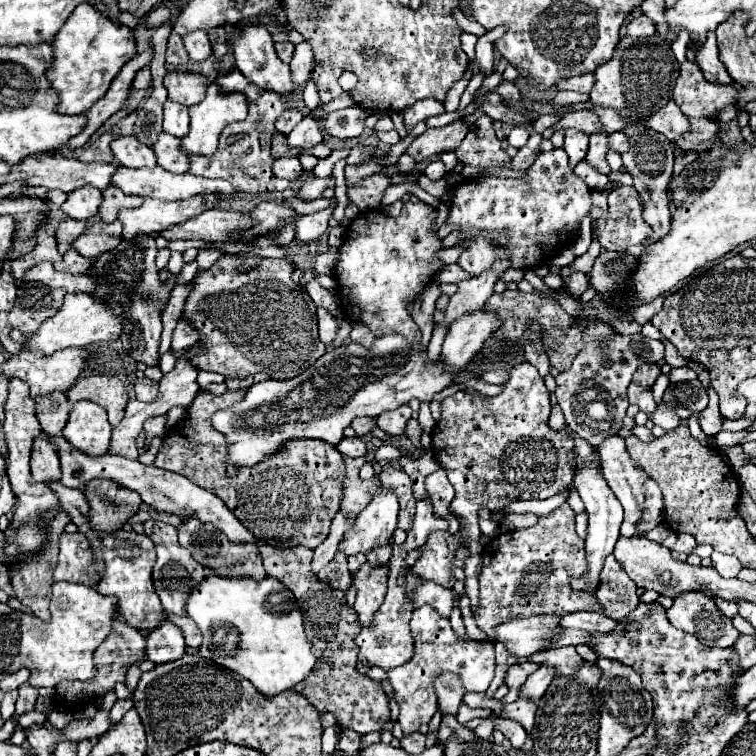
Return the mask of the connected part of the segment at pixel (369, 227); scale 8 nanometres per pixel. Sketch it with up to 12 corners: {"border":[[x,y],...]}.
{"border":[[435,208],[359,214],[335,268],[375,336],[421,342],[405,304],[443,262]]}

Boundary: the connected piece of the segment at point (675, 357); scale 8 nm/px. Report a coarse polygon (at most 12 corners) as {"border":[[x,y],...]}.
{"border":[[666,340],[664,358],[672,368],[686,366],[688,361]]}

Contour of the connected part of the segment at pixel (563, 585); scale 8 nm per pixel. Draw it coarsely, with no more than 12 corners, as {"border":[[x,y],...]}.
{"border":[[569,504],[483,548],[477,626],[599,612]]}

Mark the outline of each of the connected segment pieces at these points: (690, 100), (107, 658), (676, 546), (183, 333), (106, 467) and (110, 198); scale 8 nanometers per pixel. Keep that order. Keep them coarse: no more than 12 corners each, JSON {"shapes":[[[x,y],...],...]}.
{"shapes":[[[685,60],[673,90],[689,118],[717,118],[737,88],[705,82]],[[113,624],[95,650],[97,676],[61,682],[67,704],[99,698],[125,680],[121,666],[145,658],[139,630]],[[669,534],[663,540],[673,552],[689,554],[695,540],[689,534]],[[179,318],[173,330],[173,352],[185,352],[199,340],[197,330]],[[55,440],[63,486],[109,478],[179,518],[197,516],[231,542],[261,542],[209,490],[123,456],[89,456]],[[119,188],[103,190],[99,216],[117,220],[123,208],[141,206],[141,196],[125,196]]]}

